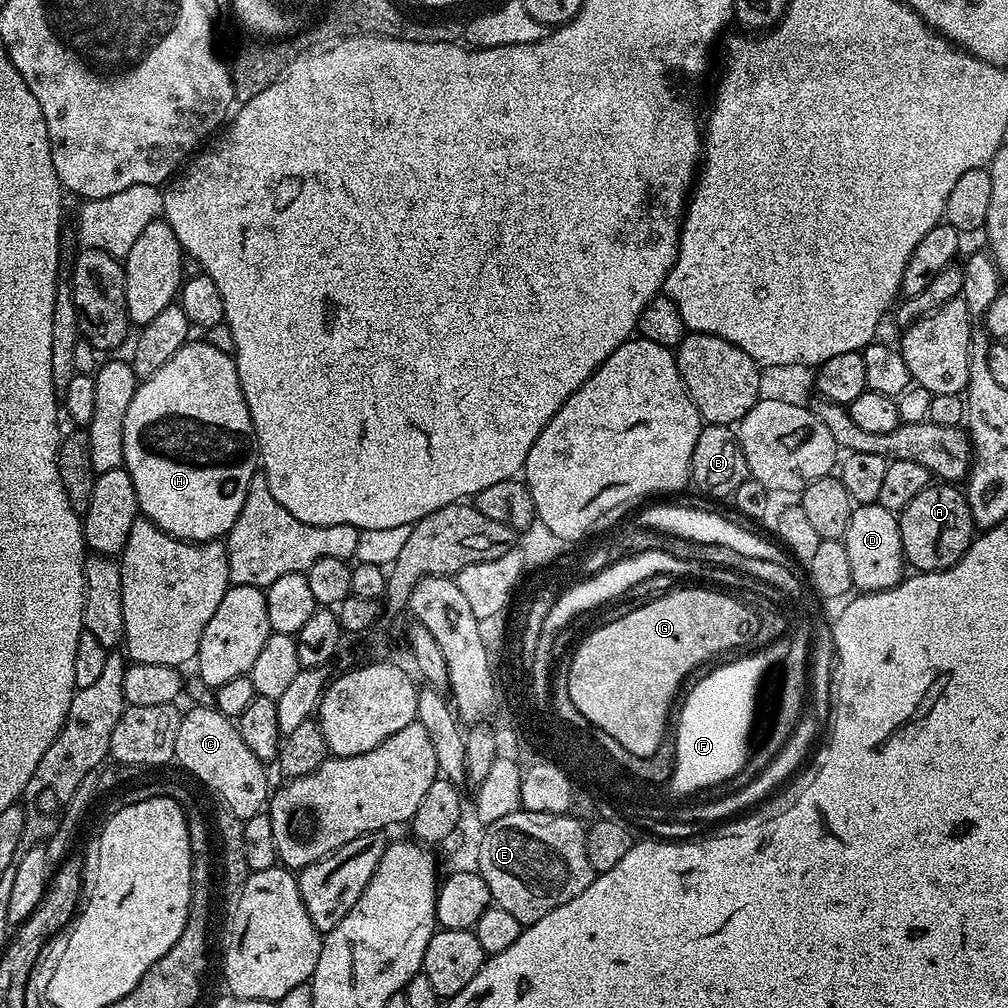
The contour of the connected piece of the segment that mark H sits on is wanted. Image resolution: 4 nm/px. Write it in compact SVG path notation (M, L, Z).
M207 339L195 340L183 344L178 350L178 354L174 354L174 358L170 358L170 362L161 366L148 380L137 383L134 398L130 398L130 407L126 409L126 422L122 422L123 467L128 469L130 478L134 482L134 494L138 498L138 512L143 519L159 526L174 540L216 542L227 537L242 510L242 502L246 502L246 490L250 486L250 478L254 478L254 474L258 470L258 449L254 422L250 418L250 410L246 406L246 398L242 394L235 359L227 352L214 350L214 346L210 346Z

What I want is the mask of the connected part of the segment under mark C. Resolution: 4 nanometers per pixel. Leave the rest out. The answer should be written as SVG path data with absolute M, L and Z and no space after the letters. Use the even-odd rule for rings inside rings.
M215 706L192 708L181 715L174 760L194 779L201 780L213 792L216 800L227 802L242 821L265 811L270 799L265 761L250 754L235 723L229 717L223 716Z

